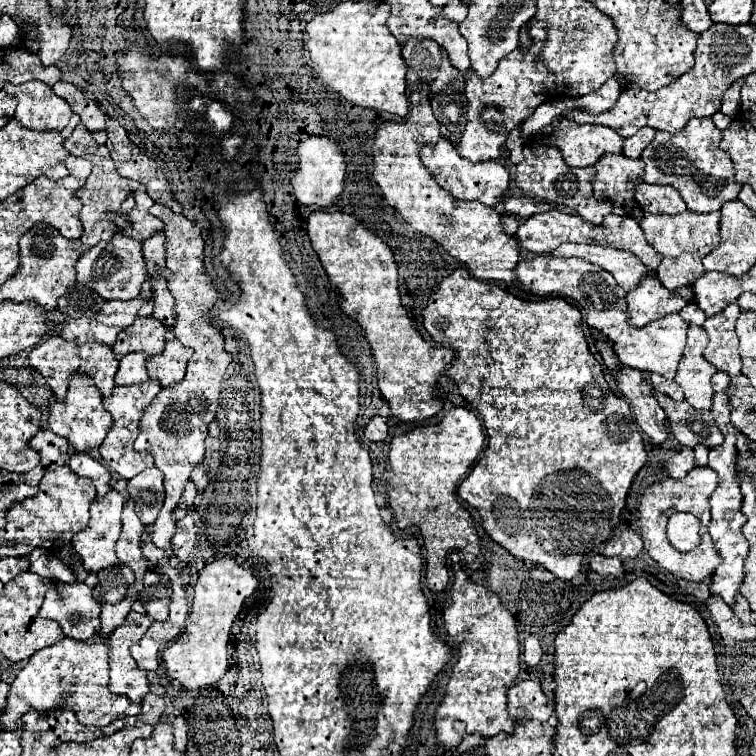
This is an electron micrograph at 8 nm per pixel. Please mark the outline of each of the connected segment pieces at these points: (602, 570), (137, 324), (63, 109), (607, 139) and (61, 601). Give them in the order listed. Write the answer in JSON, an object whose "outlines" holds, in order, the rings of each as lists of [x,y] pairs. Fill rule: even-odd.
{"outlines":[[[[596,554],[596,556],[590,558],[590,568],[596,574],[602,574],[602,576],[616,576],[616,578],[620,578],[624,574],[620,558],[608,558],[608,556],[602,556],[602,554]]],[[[152,316],[136,318],[130,328],[126,328],[124,332],[118,334],[112,350],[116,356],[124,356],[130,352],[144,352],[148,356],[162,354],[168,332],[170,332],[170,328]]],[[[44,82],[10,84],[4,88],[18,100],[16,120],[30,130],[64,130],[72,116],[68,102],[54,94],[54,90]]],[[[560,116],[560,120],[556,118],[552,124],[542,128],[538,132],[538,136],[540,136],[540,140],[544,144],[556,146],[562,152],[564,162],[568,166],[572,166],[572,168],[592,166],[606,152],[620,154],[622,152],[622,144],[624,144],[624,138],[620,134],[616,134],[612,128],[608,128],[608,126],[600,126],[600,124],[576,124],[570,118],[566,118],[566,116]]],[[[56,582],[46,592],[44,604],[38,614],[42,618],[58,622],[66,636],[80,642],[86,642],[100,630],[100,604],[94,600],[92,590],[82,582]]]]}

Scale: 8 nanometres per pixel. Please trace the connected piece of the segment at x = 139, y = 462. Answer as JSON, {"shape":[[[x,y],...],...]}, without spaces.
{"shape":[[[148,380],[148,382],[142,382],[142,384],[136,384],[136,386],[116,386],[112,390],[110,396],[104,396],[102,402],[104,402],[104,408],[112,414],[114,418],[114,426],[110,428],[106,440],[100,444],[98,452],[100,456],[104,458],[104,462],[116,470],[122,478],[130,480],[134,478],[136,474],[140,474],[142,470],[146,468],[152,468],[152,456],[150,454],[144,454],[144,452],[136,452],[134,450],[134,440],[138,436],[138,420],[142,416],[142,410],[152,402],[152,398],[160,392],[160,384],[156,380]]]}

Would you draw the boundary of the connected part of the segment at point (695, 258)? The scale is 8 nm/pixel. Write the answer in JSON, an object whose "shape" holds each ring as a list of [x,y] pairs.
{"shape":[[[686,210],[684,214],[672,214],[672,216],[670,214],[644,214],[640,228],[644,230],[646,240],[652,244],[652,248],[664,256],[664,260],[660,262],[656,270],[656,276],[668,290],[690,286],[696,282],[696,278],[704,274],[704,266],[700,260],[702,256],[712,252],[720,242],[718,218],[720,218],[720,212],[696,214],[692,210]]]}

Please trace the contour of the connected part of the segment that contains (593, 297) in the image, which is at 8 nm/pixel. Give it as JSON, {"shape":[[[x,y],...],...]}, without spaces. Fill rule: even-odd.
{"shape":[[[532,256],[532,260],[518,262],[516,280],[524,292],[536,294],[536,296],[548,296],[558,294],[566,298],[574,298],[578,308],[582,310],[588,326],[604,332],[616,346],[616,354],[624,366],[646,370],[664,376],[666,380],[672,380],[678,368],[678,362],[682,358],[682,350],[686,346],[686,330],[688,324],[678,314],[668,314],[656,322],[650,322],[644,328],[632,328],[628,324],[626,314],[626,300],[624,290],[616,284],[612,274],[606,270],[592,266],[586,260],[580,258],[556,258],[556,256]]]}

